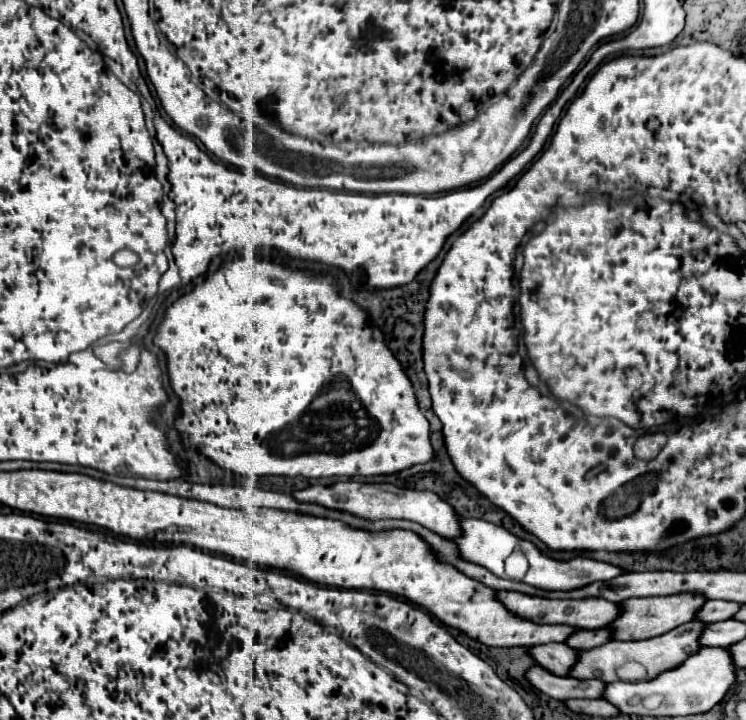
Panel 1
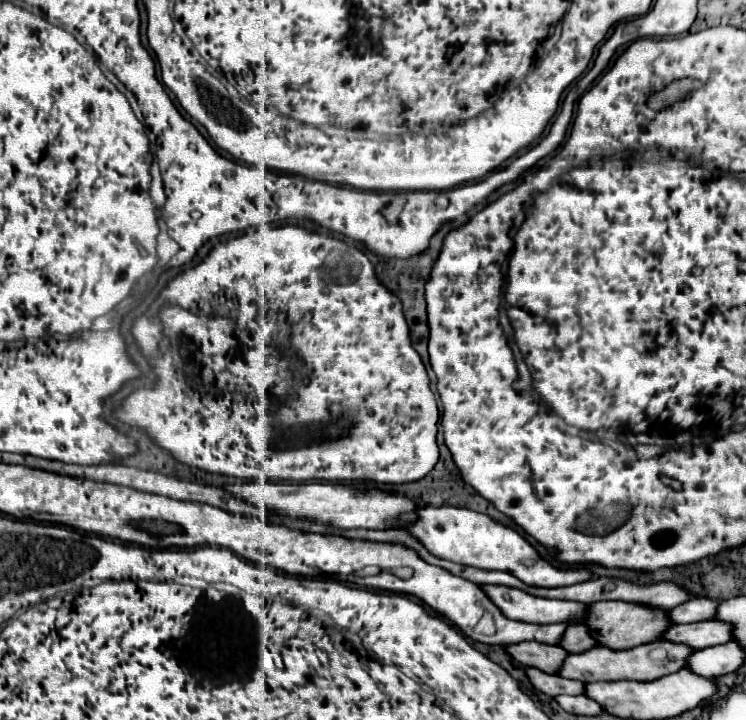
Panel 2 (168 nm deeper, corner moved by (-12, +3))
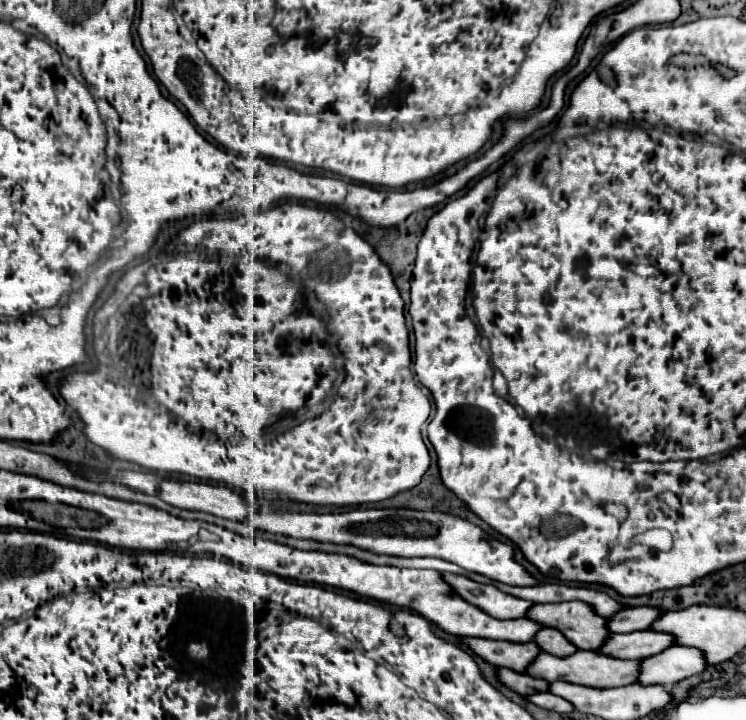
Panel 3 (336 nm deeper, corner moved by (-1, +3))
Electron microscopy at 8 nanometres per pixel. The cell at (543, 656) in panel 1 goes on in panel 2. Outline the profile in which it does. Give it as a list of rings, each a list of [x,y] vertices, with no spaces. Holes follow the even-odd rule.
[[[536,641],[508,645],[506,653],[512,655],[514,661],[522,663],[524,667],[536,667],[544,673],[556,673],[568,655],[560,645],[546,645]]]

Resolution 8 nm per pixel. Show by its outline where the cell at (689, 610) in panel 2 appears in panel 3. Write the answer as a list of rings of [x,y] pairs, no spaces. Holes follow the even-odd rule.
[[[629,607],[609,619],[609,631],[613,633],[643,631],[643,629],[649,629],[651,623],[655,623],[661,615],[663,615],[663,609],[659,607]]]

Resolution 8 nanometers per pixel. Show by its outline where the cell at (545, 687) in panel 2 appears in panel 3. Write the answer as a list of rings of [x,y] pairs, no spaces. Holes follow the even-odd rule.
[[[499,669],[499,679],[501,679],[501,683],[505,683],[507,687],[511,687],[513,691],[517,691],[521,695],[533,695],[539,691],[549,691],[547,681],[535,679],[527,673],[517,673],[511,669]]]

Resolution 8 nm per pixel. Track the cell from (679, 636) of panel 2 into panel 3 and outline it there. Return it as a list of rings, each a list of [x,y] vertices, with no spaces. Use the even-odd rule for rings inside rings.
[[[633,631],[633,633],[613,633],[609,643],[601,649],[605,655],[615,655],[617,659],[645,659],[665,651],[675,645],[675,637],[665,631]]]

